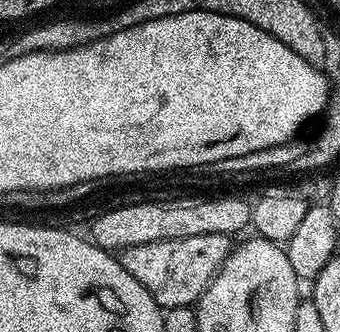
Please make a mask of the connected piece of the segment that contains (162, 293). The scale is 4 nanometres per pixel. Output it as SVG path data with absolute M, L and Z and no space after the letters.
M194 234L194 238L174 238L148 242L142 246L130 246L119 253L120 265L154 298L162 310L187 308L195 305L210 286L218 270L226 262L234 247L232 236L222 234Z

